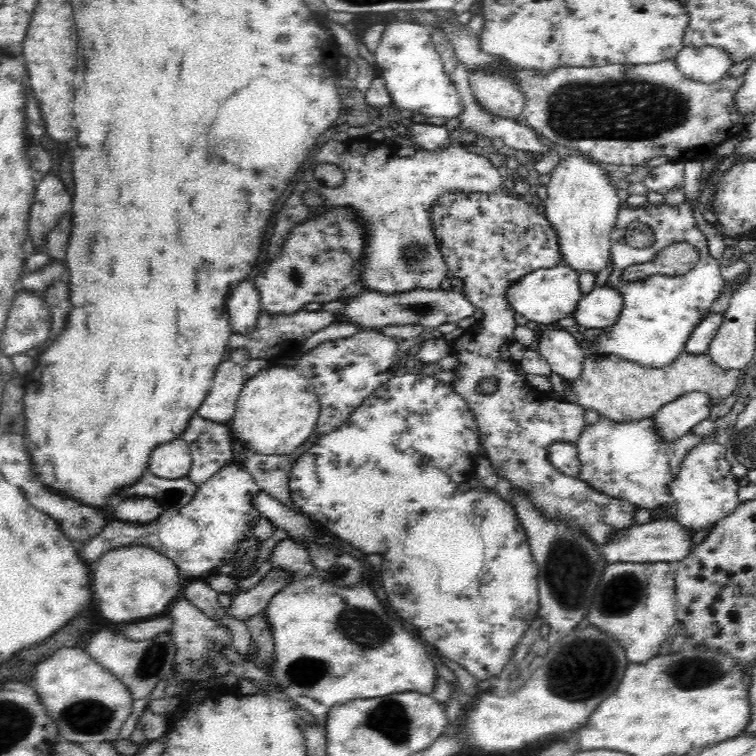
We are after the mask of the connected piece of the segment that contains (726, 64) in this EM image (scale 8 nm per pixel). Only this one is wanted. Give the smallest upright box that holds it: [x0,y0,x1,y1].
[675,47,733,83]

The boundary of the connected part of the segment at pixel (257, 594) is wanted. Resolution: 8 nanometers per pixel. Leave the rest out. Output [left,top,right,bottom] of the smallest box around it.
[225,568,291,621]

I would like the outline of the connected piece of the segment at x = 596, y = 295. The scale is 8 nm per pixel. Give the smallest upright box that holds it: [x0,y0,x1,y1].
[573,285,623,329]

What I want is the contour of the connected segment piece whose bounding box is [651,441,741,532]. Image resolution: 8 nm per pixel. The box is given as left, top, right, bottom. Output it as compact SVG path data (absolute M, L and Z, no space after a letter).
M702 441L686 454L671 480L667 489L674 502L667 507L656 507L651 512L652 520L675 520L687 530L696 532L714 525L741 503L738 499L738 479L732 474L732 466L726 460L726 445L723 444Z

